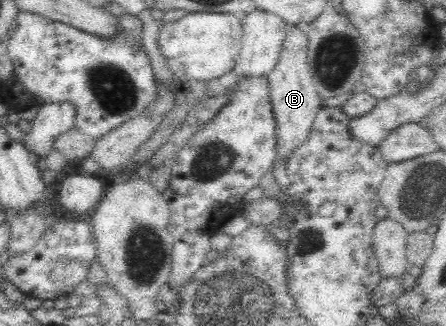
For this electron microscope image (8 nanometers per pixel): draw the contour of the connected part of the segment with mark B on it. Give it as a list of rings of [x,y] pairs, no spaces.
[[[289,24],[287,36],[282,43],[277,66],[269,72],[270,99],[276,124],[276,159],[287,160],[309,138],[310,128],[323,101],[316,92],[313,78],[307,64],[308,37],[303,30]]]

